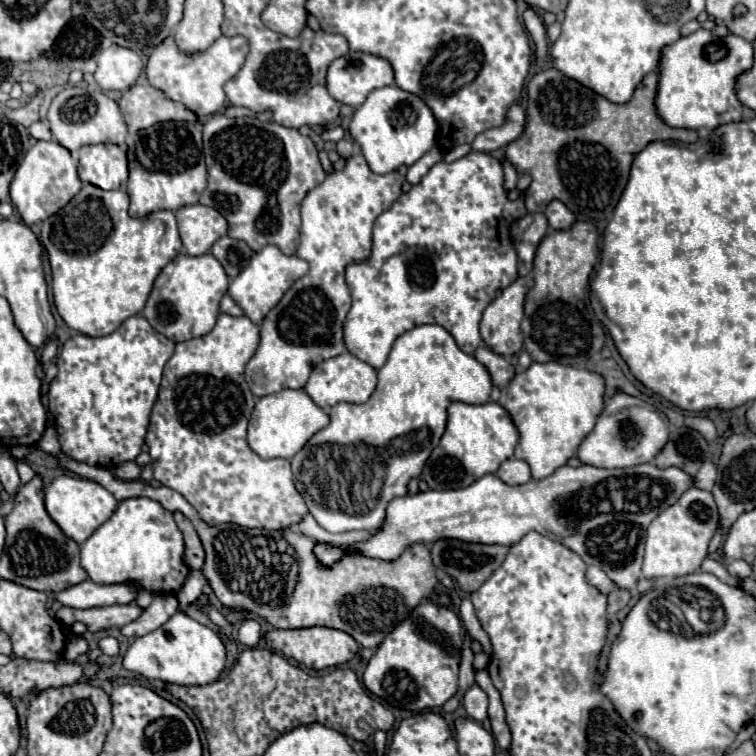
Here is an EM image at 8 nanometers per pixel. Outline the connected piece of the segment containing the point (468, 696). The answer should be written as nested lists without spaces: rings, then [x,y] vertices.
[[[476,684],[464,694],[462,704],[470,718],[474,718],[478,722],[484,722],[488,718],[488,696]]]

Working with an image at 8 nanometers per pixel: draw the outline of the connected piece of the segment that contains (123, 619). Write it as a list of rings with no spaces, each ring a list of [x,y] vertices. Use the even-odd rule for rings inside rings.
[[[126,604],[126,606],[100,606],[100,608],[86,608],[86,610],[74,610],[70,606],[62,606],[56,612],[56,618],[70,626],[74,620],[80,620],[88,626],[88,630],[104,630],[104,628],[122,628],[124,624],[134,622],[142,614],[142,608],[136,604]]]

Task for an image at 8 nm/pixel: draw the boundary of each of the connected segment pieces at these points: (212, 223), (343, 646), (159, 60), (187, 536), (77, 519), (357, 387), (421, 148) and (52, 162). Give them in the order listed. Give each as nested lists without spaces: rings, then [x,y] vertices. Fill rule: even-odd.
[[[192,204],[176,210],[178,230],[186,254],[202,256],[210,252],[212,244],[228,232],[228,222],[214,208]]]
[[[320,626],[300,628],[300,630],[274,628],[274,630],[264,634],[264,640],[266,640],[268,648],[278,650],[278,652],[286,654],[288,658],[294,658],[296,662],[300,662],[308,668],[314,668],[314,670],[324,670],[324,668],[330,668],[330,666],[344,664],[344,662],[352,660],[352,656],[360,648],[360,644],[350,634],[346,634],[342,630],[334,630],[334,628],[320,628]]]
[[[168,36],[164,42],[154,46],[150,60],[146,64],[148,82],[162,90],[166,98],[182,102],[188,106],[198,118],[206,118],[210,114],[220,112],[226,106],[226,94],[222,90],[224,82],[228,82],[240,66],[244,64],[248,54],[248,40],[244,36],[220,36],[208,50],[186,54],[174,42],[174,36]]]
[[[174,512],[174,520],[184,534],[184,544],[186,544],[184,562],[186,562],[186,566],[190,570],[200,570],[204,566],[204,548],[202,548],[202,542],[198,538],[192,522],[182,512]]]
[[[62,474],[52,480],[52,484],[46,488],[44,502],[50,518],[60,526],[60,530],[68,538],[76,540],[78,544],[82,544],[100,524],[104,524],[112,516],[118,504],[116,498],[98,482],[80,476],[68,476],[68,474]]]
[[[344,352],[340,356],[334,356],[330,360],[324,360],[318,366],[314,366],[310,380],[308,380],[304,390],[308,392],[308,396],[312,396],[312,400],[320,408],[330,410],[338,402],[350,402],[350,404],[366,402],[372,396],[372,392],[376,390],[376,382],[378,382],[378,372],[370,364],[366,364],[366,362],[358,360],[356,356]]]
[[[396,84],[372,90],[350,122],[350,134],[362,146],[362,154],[376,174],[418,162],[430,148],[436,146],[436,132],[438,124],[432,110],[418,96],[404,92]]]
[[[36,142],[28,154],[24,156],[20,168],[14,174],[10,184],[10,198],[26,224],[44,222],[48,216],[56,214],[76,192],[80,190],[82,182],[78,178],[78,164],[80,164],[80,148],[70,152],[68,148],[60,146],[60,142]],[[70,154],[72,156],[70,156]],[[77,171],[77,174],[76,174]]]

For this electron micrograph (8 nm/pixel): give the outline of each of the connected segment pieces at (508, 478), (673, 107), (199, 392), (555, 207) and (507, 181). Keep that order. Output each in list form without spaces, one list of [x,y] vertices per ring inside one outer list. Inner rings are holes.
[[[508,458],[506,462],[502,462],[496,476],[500,476],[500,480],[504,480],[506,484],[512,484],[512,486],[526,484],[526,482],[532,480],[530,466],[524,460],[518,460],[518,458]]]
[[[700,28],[678,42],[660,50],[658,62],[658,92],[656,112],[668,124],[676,128],[708,128],[714,130],[720,124],[740,122],[742,104],[736,98],[736,76],[752,66],[752,44],[740,36],[728,34],[724,38]]]
[[[220,314],[214,330],[206,336],[200,336],[200,338],[194,338],[194,340],[188,340],[188,342],[180,342],[176,344],[176,350],[174,350],[174,356],[166,362],[164,366],[164,374],[162,374],[162,384],[160,384],[160,392],[158,392],[158,400],[152,408],[152,416],[150,416],[150,426],[148,426],[148,434],[146,434],[146,444],[148,444],[148,454],[150,454],[150,460],[152,460],[152,472],[154,472],[154,478],[158,482],[162,482],[164,486],[180,492],[192,506],[194,510],[198,512],[198,516],[210,524],[210,526],[220,526],[220,524],[236,524],[236,526],[242,526],[242,528],[260,528],[260,530],[284,530],[284,528],[290,528],[294,524],[298,524],[306,514],[308,514],[308,508],[306,508],[306,502],[304,498],[300,496],[300,492],[296,490],[294,486],[294,480],[292,480],[292,470],[290,470],[290,460],[264,460],[260,458],[256,452],[250,450],[248,446],[248,440],[246,440],[246,428],[248,428],[248,422],[250,422],[250,416],[252,416],[252,410],[254,410],[254,404],[256,404],[256,396],[250,392],[246,380],[244,380],[244,368],[248,364],[248,360],[254,356],[256,348],[258,348],[258,340],[260,340],[260,328],[258,324],[250,322],[246,316],[228,316],[228,314]]]
[[[554,200],[552,204],[548,204],[544,214],[552,230],[568,230],[576,222],[576,216],[564,204],[560,204],[560,200]]]
[[[503,159],[501,163],[504,171],[504,187],[508,191],[512,190],[517,186],[519,173],[517,172],[515,167],[506,159]]]

